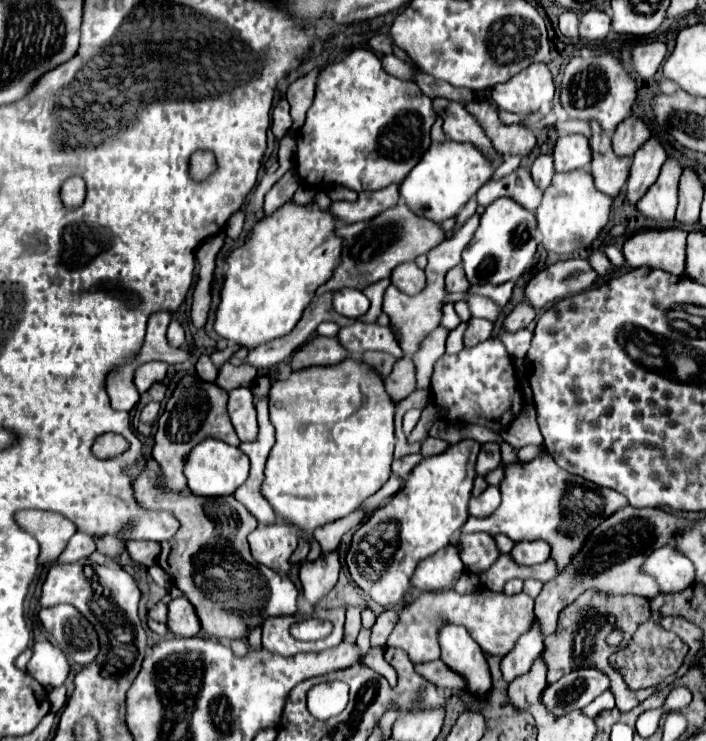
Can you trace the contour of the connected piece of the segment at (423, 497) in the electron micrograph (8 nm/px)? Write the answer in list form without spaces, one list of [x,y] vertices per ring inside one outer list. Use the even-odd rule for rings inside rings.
[[[460,440],[458,444],[446,448],[442,454],[422,458],[410,472],[402,490],[392,496],[392,500],[382,506],[380,512],[374,510],[370,516],[374,536],[372,542],[360,542],[356,560],[352,560],[352,548],[348,550],[346,562],[352,580],[384,608],[394,608],[404,598],[406,590],[410,588],[410,576],[416,564],[426,556],[446,548],[450,544],[450,536],[468,520],[468,500],[476,476],[474,464],[478,450],[480,444],[476,440]],[[386,550],[396,550],[390,566],[386,564]],[[378,572],[384,572],[380,580]]]

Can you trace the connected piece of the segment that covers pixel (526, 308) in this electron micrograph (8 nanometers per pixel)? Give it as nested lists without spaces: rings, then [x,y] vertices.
[[[520,302],[520,304],[506,316],[502,328],[504,328],[506,332],[516,332],[516,330],[520,330],[520,328],[526,328],[534,318],[536,318],[536,310],[534,310],[530,304]]]

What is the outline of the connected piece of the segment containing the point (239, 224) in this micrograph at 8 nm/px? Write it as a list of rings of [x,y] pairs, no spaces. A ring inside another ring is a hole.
[[[238,211],[230,217],[225,226],[225,234],[231,239],[237,239],[241,234],[245,222],[245,214]]]

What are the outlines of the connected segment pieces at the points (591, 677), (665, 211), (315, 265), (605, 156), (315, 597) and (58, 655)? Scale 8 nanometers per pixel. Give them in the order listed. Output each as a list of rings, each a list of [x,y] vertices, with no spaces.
[[[578,668],[554,684],[548,684],[542,694],[542,704],[554,714],[564,716],[572,710],[580,710],[596,696],[608,690],[608,678],[596,668]]]
[[[668,158],[660,170],[658,180],[648,188],[648,192],[636,204],[640,214],[646,218],[664,224],[674,220],[674,212],[678,206],[678,180],[682,174],[682,166],[678,160]]]
[[[286,202],[274,214],[264,216],[254,224],[246,242],[232,250],[228,258],[228,272],[222,286],[222,300],[216,312],[214,330],[244,348],[256,348],[268,340],[286,336],[298,324],[304,308],[312,302],[318,286],[332,276],[332,268],[340,264],[340,236],[332,236],[336,230],[336,218],[330,210],[320,210],[316,204],[300,206]]]
[[[590,120],[590,128],[592,128],[590,168],[592,168],[596,188],[600,188],[608,196],[618,196],[620,188],[628,180],[628,168],[632,164],[632,158],[622,158],[614,154],[608,132],[604,132],[600,124],[596,124],[596,120]]]
[[[336,552],[320,556],[314,562],[304,562],[300,566],[300,582],[306,600],[310,604],[316,604],[320,598],[324,598],[336,584],[338,572],[340,572],[340,560]]]
[[[48,640],[34,642],[32,658],[28,662],[28,674],[44,686],[62,686],[70,672],[68,660],[58,646]]]

